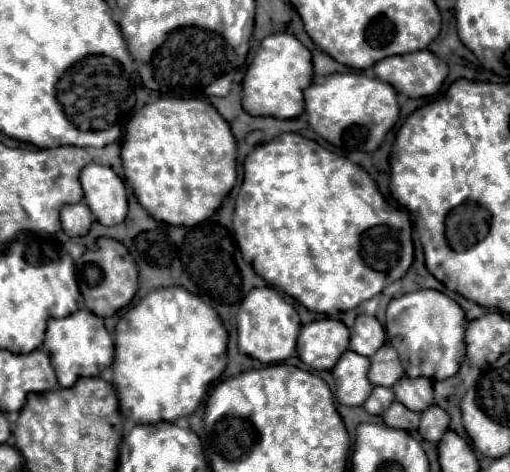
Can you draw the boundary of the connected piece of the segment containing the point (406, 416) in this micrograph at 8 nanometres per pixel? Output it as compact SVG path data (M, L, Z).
M393 403L385 413L383 413L383 421L385 425L393 427L393 429L405 429L405 431L415 431L419 425L419 415L409 411L405 405L401 403Z

